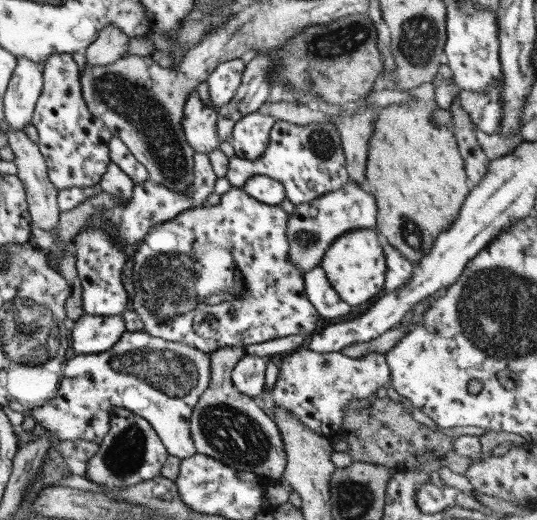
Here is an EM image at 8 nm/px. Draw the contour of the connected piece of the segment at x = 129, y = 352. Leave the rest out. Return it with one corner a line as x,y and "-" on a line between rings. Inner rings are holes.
125,331
107,351
77,355
62,365
57,393
42,406
28,410
37,429
46,429
58,441
83,439
99,443
109,429
110,411
114,407
127,409
146,419
155,430
168,455
180,461
196,453
190,436
190,415
198,397
210,380
209,356
185,343
168,342
148,333

